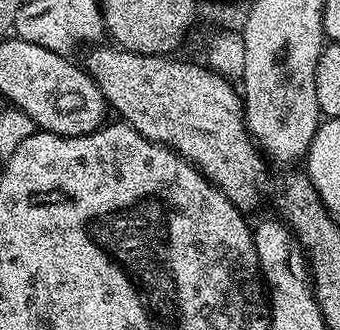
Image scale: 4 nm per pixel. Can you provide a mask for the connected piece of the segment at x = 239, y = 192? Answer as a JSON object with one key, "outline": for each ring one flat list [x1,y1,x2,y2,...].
{"outline":[[94,46,89,49,90,52,84,59,84,67,88,75,94,79,96,86,104,94,107,105,111,109,114,108,119,112,121,119,137,130,140,134,144,134,144,138,148,138,157,144,163,144,166,148,173,148,175,152,179,152,187,162,193,164,195,168,199,168,211,184,217,184,223,194,232,201,240,210,246,208,254,208,262,200,262,191,266,188,266,167,267,161,264,159,261,151,256,147,253,140,250,139,250,132,246,129,246,121,242,110,242,96,239,89,234,88,227,77,220,75,219,72,213,72,205,63,189,64,186,60,174,60,178,58,167,58,166,56,137,56,135,52,123,52,117,46,109,46,110,48,102,48,103,46]]}

